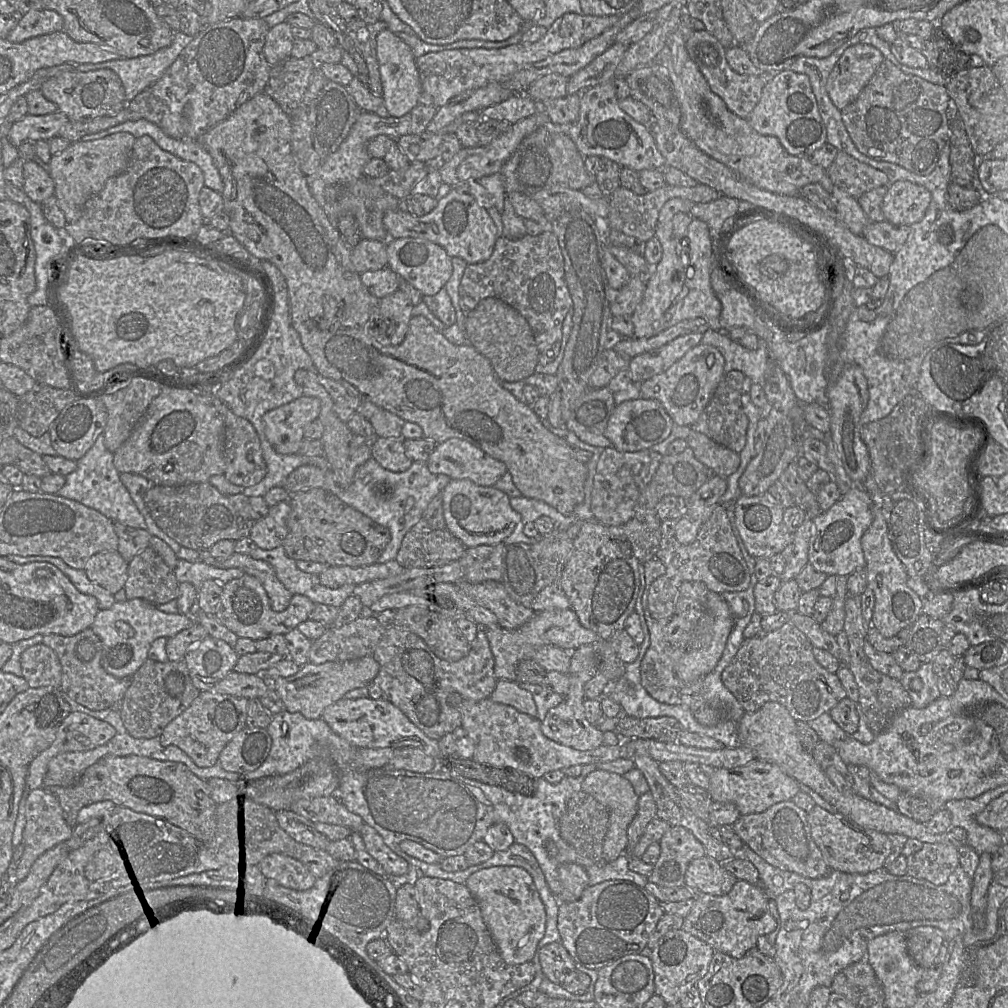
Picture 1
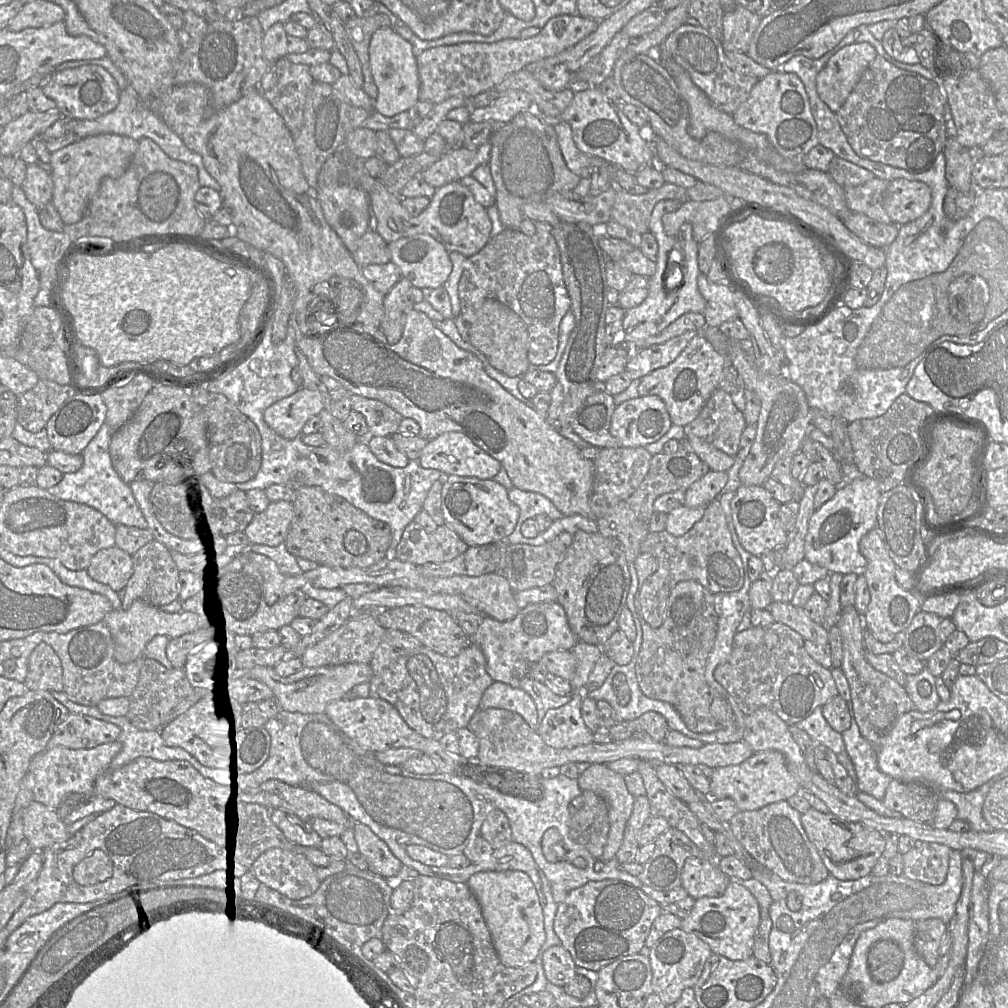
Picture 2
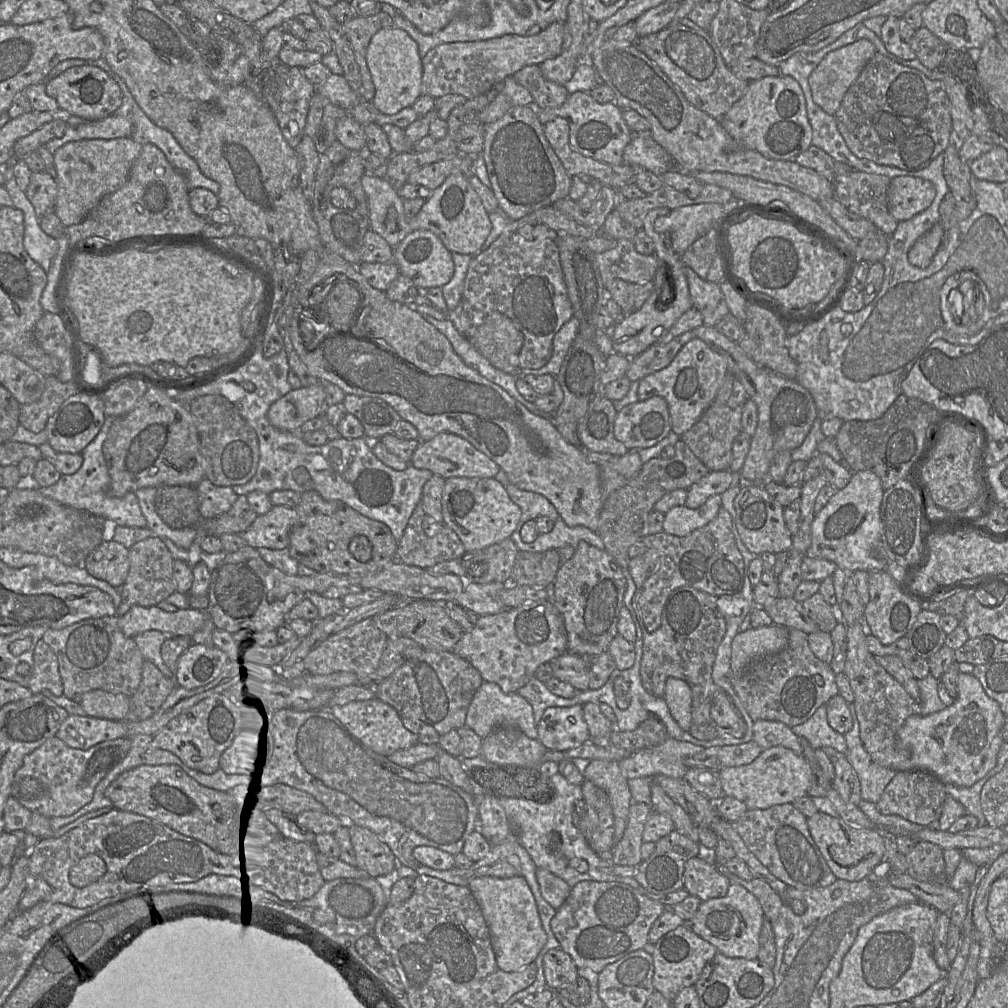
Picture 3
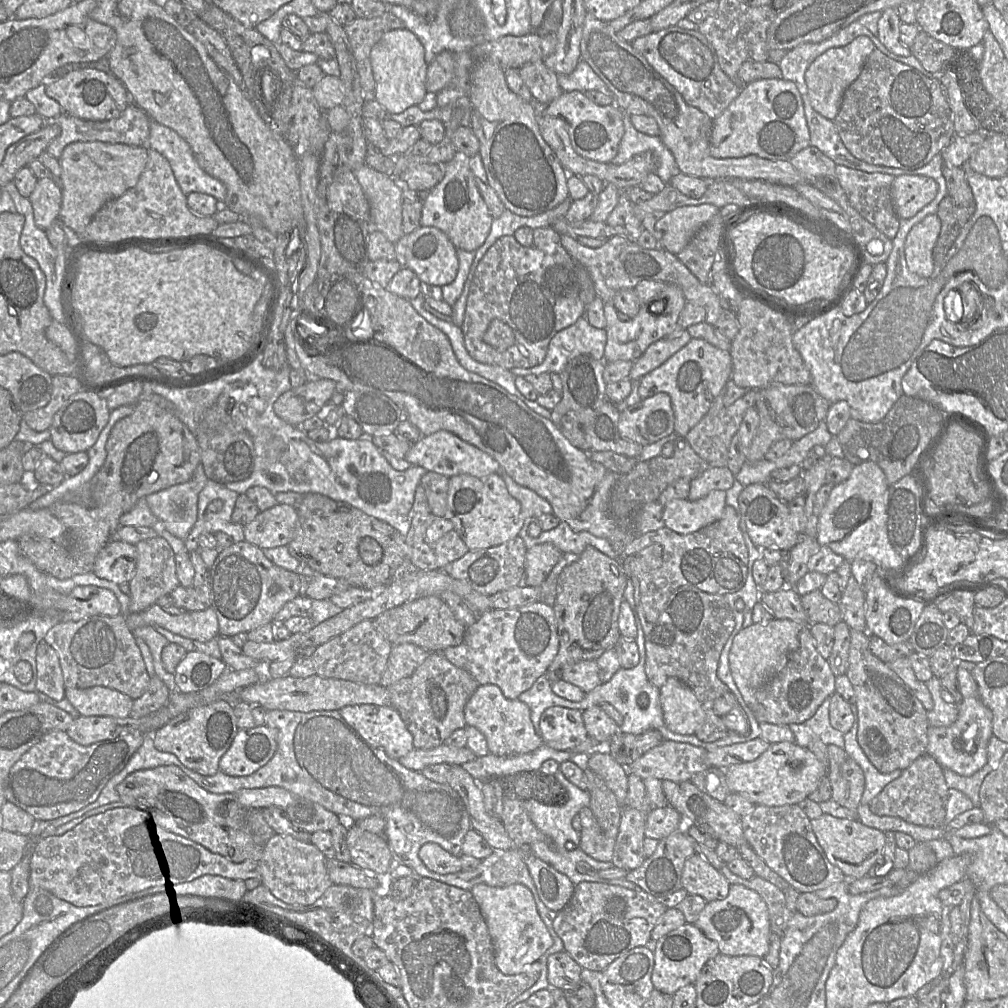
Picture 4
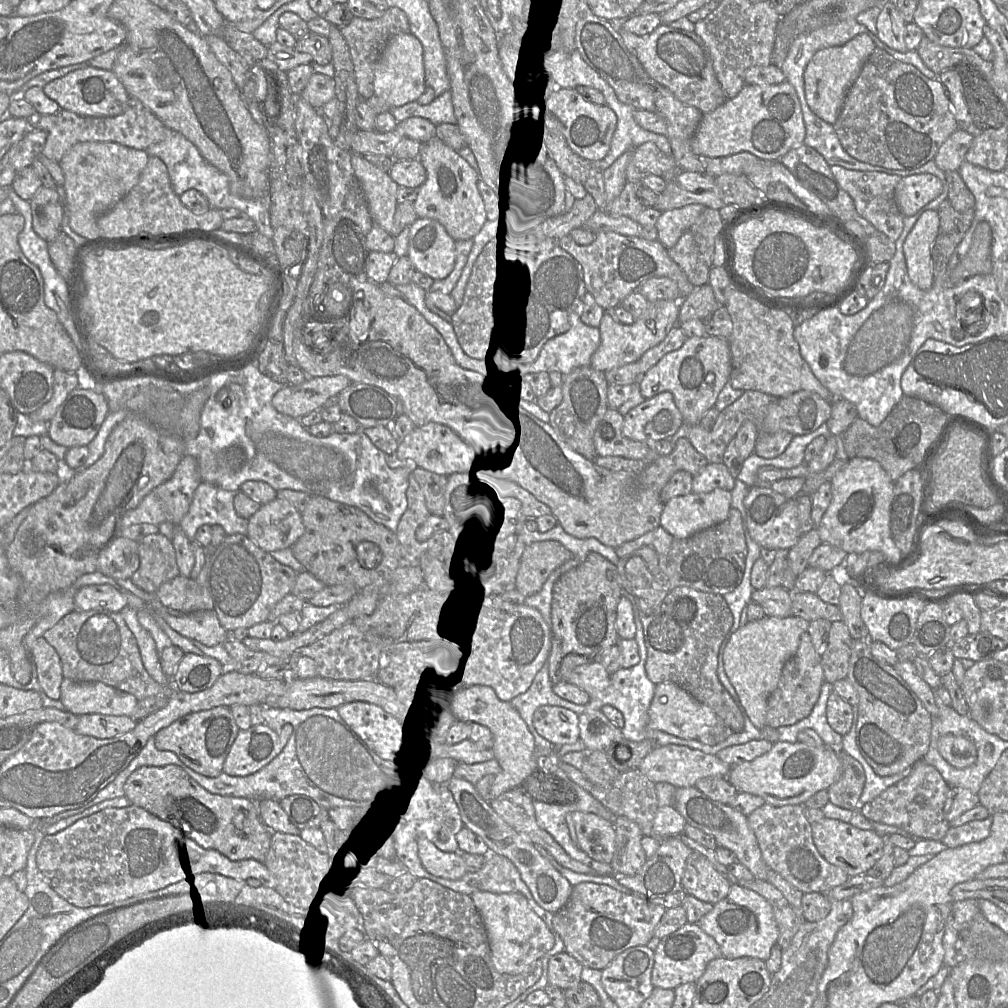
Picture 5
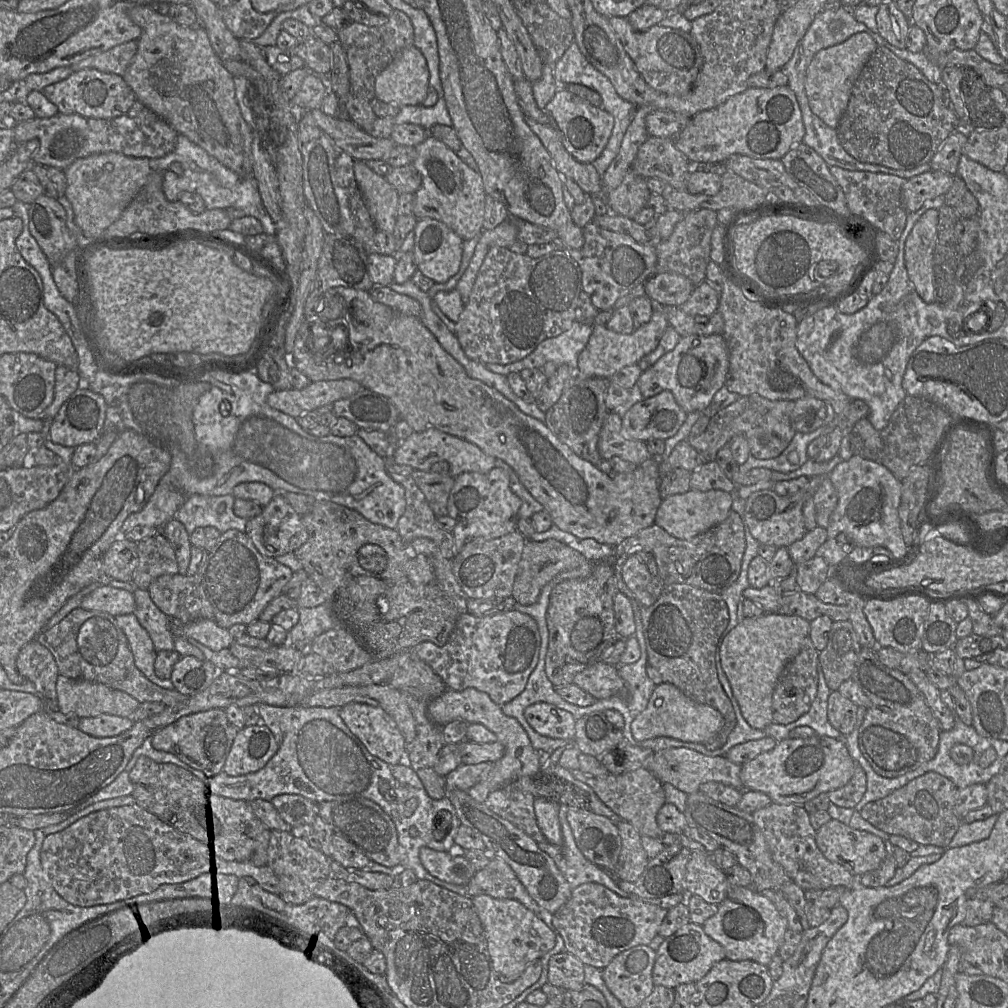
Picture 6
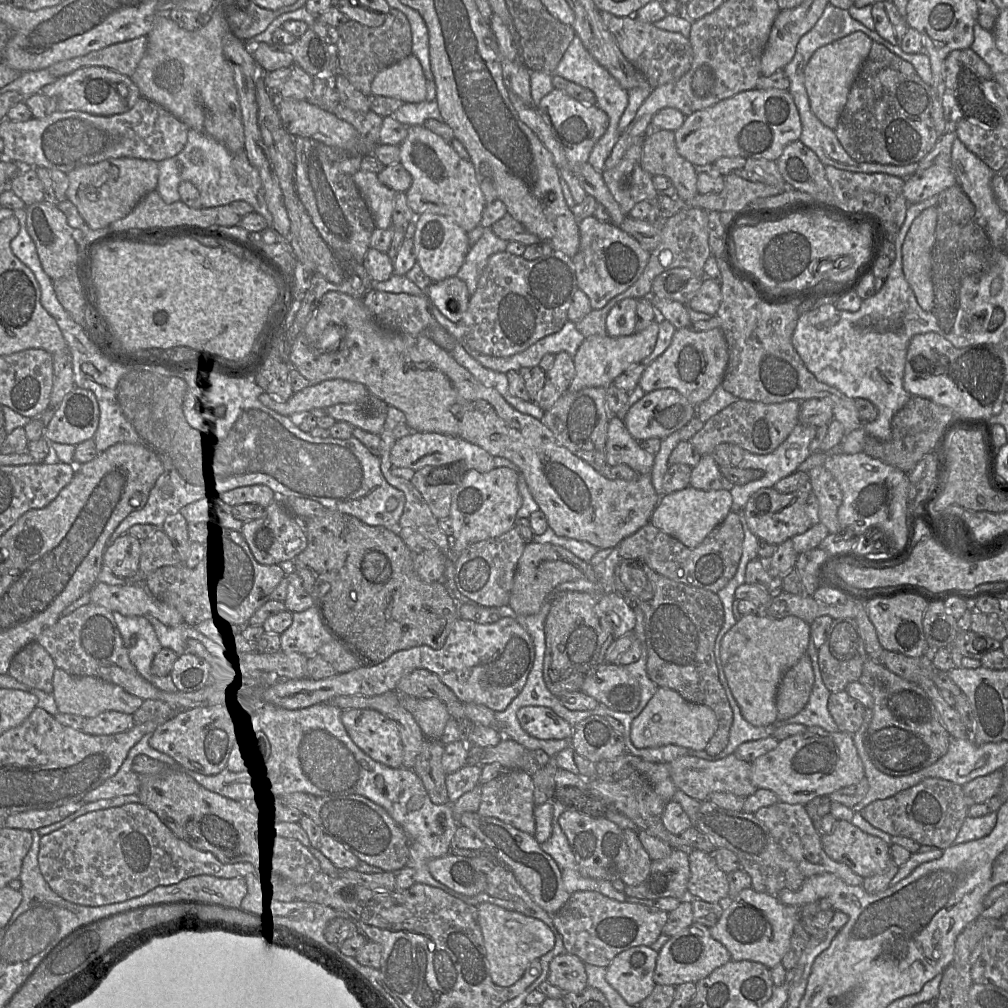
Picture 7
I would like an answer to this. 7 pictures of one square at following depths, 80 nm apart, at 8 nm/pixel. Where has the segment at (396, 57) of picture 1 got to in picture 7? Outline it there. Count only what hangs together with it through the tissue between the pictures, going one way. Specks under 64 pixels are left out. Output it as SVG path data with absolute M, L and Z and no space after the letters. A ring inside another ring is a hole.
M410 54L377 74L371 94L417 104L426 101L426 82L419 59Z

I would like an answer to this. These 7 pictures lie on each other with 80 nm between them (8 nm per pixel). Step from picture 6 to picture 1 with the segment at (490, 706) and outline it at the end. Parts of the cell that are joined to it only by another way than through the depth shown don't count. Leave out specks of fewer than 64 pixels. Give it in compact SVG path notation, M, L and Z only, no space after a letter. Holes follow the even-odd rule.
M498 680L495 690L489 698L494 702L511 706L531 717L537 717L537 707L532 694L521 688L516 681Z

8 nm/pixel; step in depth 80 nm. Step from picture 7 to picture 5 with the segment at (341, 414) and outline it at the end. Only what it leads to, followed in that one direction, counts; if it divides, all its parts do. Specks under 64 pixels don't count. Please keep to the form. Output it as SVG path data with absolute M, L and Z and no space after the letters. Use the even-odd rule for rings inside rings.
M351 383L338 395L342 413L352 416L363 428L391 427L402 409L384 390L362 383Z

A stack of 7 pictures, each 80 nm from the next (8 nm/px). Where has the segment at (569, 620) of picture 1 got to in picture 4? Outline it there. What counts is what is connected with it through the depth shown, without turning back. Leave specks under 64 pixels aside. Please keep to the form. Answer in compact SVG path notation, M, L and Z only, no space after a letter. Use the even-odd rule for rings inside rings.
M536 601L518 608L490 609L478 614L476 621L465 628L462 642L444 649L442 654L450 663L472 675L479 685L496 685L507 699L514 700L545 674L558 649L553 607Z

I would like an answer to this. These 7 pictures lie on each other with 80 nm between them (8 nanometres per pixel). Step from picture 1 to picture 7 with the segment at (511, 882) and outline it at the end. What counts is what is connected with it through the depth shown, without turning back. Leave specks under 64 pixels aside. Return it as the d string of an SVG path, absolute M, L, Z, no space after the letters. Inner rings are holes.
M487 902L479 904L477 911L489 973L497 986L512 986L523 976L530 962L539 960L554 947L555 937L541 920Z

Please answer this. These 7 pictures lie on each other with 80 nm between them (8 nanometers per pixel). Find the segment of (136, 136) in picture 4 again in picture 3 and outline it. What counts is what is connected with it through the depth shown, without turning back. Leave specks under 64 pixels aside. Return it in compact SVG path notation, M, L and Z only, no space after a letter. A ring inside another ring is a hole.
M110 115L101 120L88 121L78 125L68 125L61 138L52 139L44 146L49 153L54 154L56 150L68 142L130 137L132 131L133 124L128 118Z

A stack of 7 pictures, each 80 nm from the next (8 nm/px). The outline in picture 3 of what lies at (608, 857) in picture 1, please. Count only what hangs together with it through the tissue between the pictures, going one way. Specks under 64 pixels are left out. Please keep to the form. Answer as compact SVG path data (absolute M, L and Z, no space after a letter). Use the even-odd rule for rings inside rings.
M590 760L583 777L603 789L609 797L614 816L614 846L623 837L633 802L628 779L623 775L618 762L609 760Z

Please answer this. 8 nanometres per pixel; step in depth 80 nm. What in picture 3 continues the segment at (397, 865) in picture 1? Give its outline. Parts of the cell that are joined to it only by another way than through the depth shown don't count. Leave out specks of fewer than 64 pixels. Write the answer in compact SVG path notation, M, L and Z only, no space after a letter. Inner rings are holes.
M349 824L348 828L358 868L372 878L382 877L397 869L397 858L375 833L354 824Z

